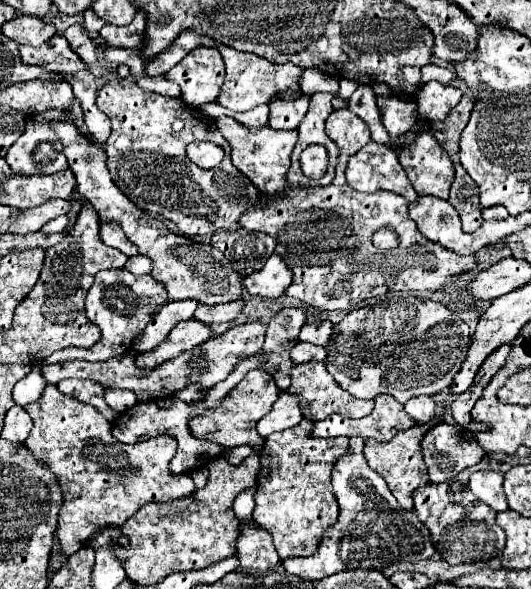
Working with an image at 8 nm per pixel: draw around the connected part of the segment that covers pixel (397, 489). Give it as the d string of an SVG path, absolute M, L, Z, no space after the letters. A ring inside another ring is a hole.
M437 405L435 407L435 415L433 415L433 421L429 423L423 423L423 425L413 425L405 431L399 431L391 441L375 441L375 439L367 439L365 441L365 447L363 447L363 455L369 463L369 467L373 471L377 471L389 485L391 493L395 495L395 499L399 501L399 505L407 511L413 509L413 491L425 483L429 483L429 477L427 477L427 465L423 461L423 453L421 453L421 439L425 437L425 433L435 427L437 423L443 423L443 417L447 413L447 407L445 405Z

